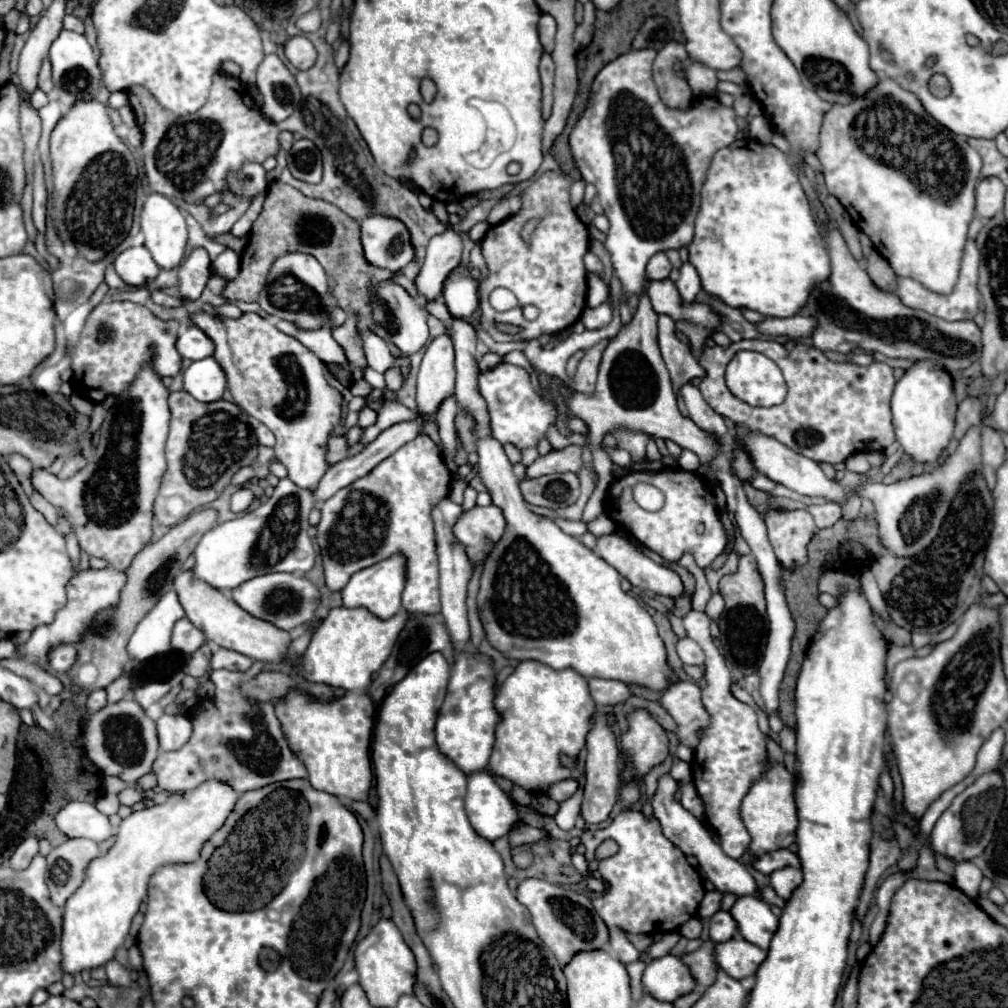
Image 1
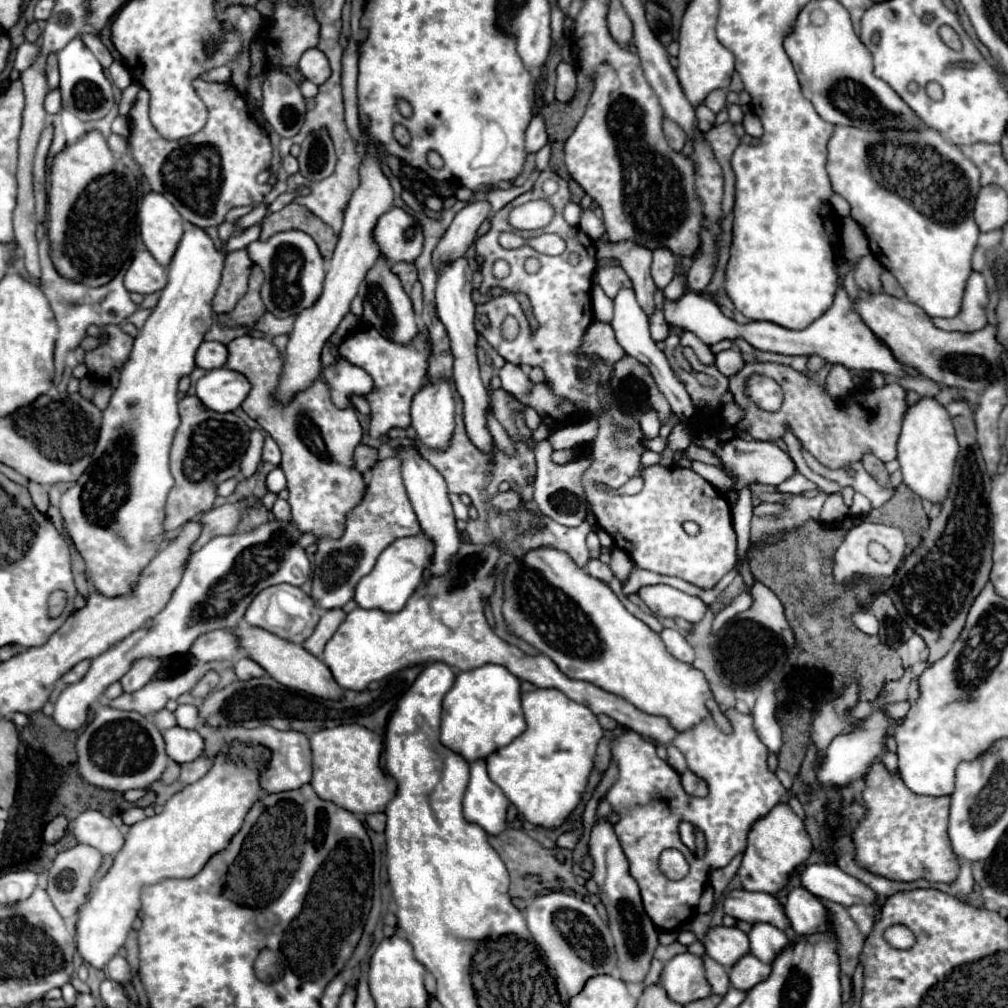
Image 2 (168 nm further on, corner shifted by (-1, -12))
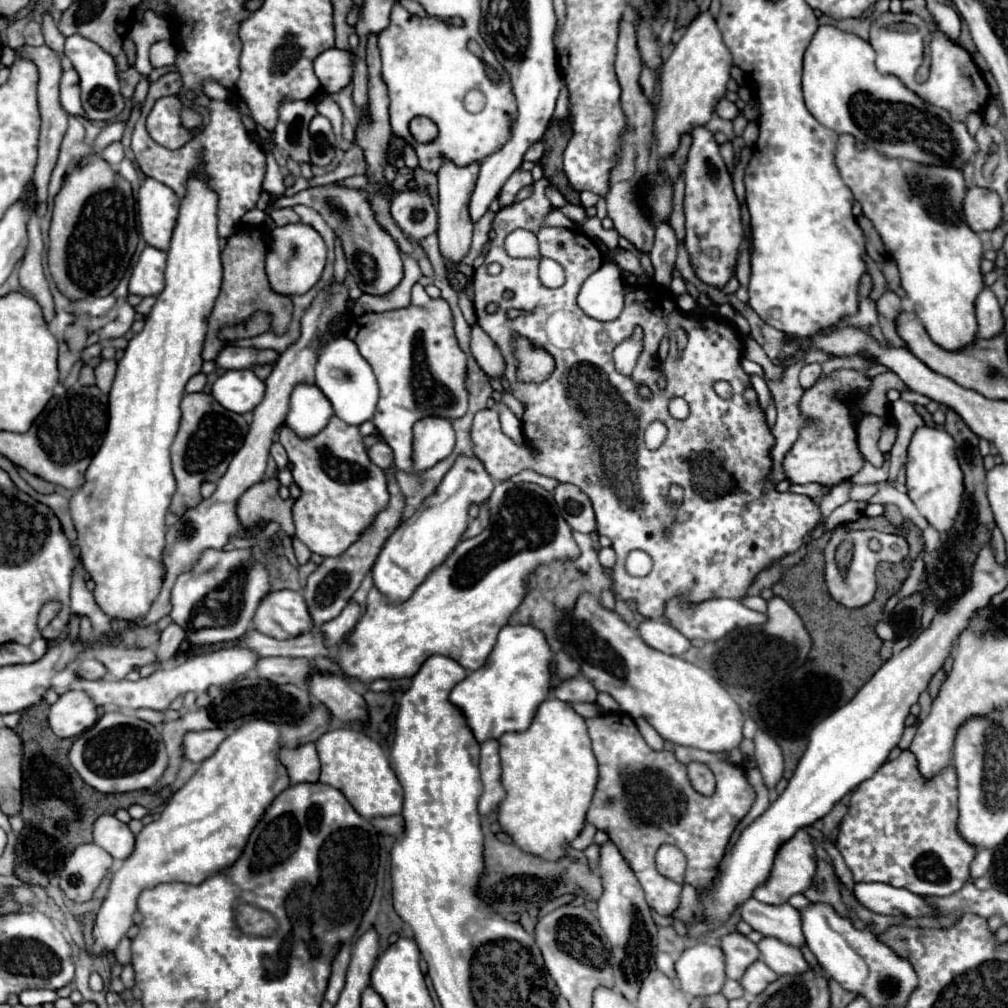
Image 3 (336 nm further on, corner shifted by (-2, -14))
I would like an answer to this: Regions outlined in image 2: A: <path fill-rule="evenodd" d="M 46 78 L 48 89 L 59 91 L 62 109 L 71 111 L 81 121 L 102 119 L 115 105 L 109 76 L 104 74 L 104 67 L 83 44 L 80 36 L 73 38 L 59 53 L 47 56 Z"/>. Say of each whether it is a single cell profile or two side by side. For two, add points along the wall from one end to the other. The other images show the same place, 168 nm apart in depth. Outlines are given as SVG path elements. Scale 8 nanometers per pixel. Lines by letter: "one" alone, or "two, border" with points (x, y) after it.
A: two, border (56, 54), (59, 75), (58, 89)

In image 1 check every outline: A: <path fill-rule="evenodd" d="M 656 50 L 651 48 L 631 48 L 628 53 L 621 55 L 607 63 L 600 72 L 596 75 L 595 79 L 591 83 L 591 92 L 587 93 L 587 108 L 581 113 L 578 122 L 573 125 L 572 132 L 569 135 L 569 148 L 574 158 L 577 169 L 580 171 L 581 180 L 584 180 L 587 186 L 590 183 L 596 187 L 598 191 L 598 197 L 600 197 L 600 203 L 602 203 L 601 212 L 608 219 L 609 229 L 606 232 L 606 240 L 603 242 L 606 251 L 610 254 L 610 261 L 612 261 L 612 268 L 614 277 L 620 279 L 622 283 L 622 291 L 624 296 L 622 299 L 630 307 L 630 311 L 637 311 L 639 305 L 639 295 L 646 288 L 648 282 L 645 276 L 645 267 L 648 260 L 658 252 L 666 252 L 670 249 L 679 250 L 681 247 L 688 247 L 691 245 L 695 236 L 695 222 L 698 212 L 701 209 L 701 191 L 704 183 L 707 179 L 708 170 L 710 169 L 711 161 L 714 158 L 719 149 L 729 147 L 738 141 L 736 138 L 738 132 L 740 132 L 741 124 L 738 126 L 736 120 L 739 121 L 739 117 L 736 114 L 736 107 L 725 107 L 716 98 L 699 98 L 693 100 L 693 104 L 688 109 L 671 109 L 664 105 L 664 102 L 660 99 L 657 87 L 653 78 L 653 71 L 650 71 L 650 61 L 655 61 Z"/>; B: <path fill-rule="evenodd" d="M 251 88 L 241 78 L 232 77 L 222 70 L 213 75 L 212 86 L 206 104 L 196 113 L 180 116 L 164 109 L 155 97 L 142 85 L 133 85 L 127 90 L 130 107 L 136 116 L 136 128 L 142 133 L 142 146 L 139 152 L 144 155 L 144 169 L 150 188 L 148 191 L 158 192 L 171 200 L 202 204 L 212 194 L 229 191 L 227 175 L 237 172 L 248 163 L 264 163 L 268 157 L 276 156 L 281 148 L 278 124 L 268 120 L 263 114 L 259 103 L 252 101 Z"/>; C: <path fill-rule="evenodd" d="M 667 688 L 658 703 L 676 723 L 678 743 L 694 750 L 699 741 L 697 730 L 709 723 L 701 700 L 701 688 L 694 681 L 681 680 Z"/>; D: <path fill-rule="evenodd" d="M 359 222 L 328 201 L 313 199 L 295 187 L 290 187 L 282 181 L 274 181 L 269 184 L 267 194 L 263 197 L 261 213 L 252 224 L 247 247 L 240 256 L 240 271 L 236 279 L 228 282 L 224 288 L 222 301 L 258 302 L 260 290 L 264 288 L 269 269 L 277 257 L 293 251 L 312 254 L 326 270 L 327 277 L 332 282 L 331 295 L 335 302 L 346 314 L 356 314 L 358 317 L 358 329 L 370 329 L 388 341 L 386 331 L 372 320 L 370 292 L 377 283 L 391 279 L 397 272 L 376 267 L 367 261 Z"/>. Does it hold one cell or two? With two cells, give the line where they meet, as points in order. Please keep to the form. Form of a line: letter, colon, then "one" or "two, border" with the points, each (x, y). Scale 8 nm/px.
A: one
B: one
C: one
D: one

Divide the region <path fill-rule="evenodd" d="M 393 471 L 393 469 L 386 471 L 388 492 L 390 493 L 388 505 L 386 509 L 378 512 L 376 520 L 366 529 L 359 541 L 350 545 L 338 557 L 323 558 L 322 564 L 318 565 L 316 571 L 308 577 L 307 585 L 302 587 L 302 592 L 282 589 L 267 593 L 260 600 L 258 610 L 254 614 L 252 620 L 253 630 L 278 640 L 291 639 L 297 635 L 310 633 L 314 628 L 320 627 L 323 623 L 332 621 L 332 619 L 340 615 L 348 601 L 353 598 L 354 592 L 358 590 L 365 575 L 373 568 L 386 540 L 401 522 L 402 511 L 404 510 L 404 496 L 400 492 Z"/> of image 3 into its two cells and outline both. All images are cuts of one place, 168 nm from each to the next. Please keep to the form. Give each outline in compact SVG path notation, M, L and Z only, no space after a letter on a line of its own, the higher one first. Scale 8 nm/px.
M393 469L386 471L388 492L390 493L386 509L378 512L376 520L366 529L359 541L350 545L342 555L334 558L323 558L322 564L318 565L316 571L308 577L307 585L302 587L301 594L308 607L312 621L314 621L315 628L322 626L323 623L332 621L332 619L340 615L348 601L353 598L354 592L358 590L365 575L373 568L386 540L388 540L390 534L394 532L401 522L402 511L404 510L404 496L400 492L393 471Z
M291 589L267 593L252 623L253 630L278 640L310 633L315 628L303 595Z

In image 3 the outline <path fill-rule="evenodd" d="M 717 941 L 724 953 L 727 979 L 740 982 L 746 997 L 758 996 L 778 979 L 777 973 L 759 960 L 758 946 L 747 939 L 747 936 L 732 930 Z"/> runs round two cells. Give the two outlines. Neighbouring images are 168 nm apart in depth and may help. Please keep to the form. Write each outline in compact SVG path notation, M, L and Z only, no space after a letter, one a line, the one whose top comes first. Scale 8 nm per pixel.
M735 930L717 941L724 953L727 979L740 982L747 967L759 960L760 951L757 944Z
M756 960L755 963L750 964L750 967L747 967L747 971L740 981L740 986L744 989L746 997L752 998L762 993L778 977L777 973L770 970L766 963L762 960Z

